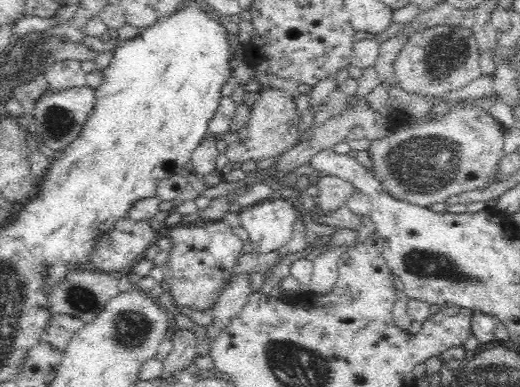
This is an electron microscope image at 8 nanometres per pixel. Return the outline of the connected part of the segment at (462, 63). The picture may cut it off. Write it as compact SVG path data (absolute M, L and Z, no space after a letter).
M435 25L414 32L408 38L406 45L400 50L393 63L394 75L397 85L406 93L412 95L424 95L424 97L442 97L450 91L466 87L470 81L482 77L480 70L480 52L478 51L477 39L473 36L473 30L465 27L454 27L446 25Z

